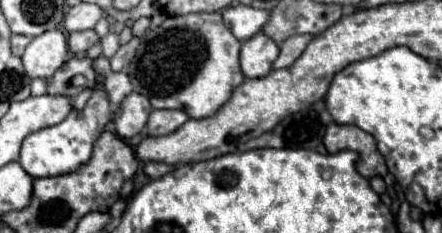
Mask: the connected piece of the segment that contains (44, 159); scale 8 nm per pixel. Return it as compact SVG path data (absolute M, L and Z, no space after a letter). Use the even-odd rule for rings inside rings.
M94 89L92 97L88 99L86 107L80 113L76 109L72 109L62 123L40 129L40 131L36 131L36 133L32 133L24 139L22 149L20 149L22 169L34 179L36 177L58 177L58 175L74 173L80 165L90 161L94 141L102 135L104 127L110 121L112 121L112 111L110 111L108 95L102 89Z

